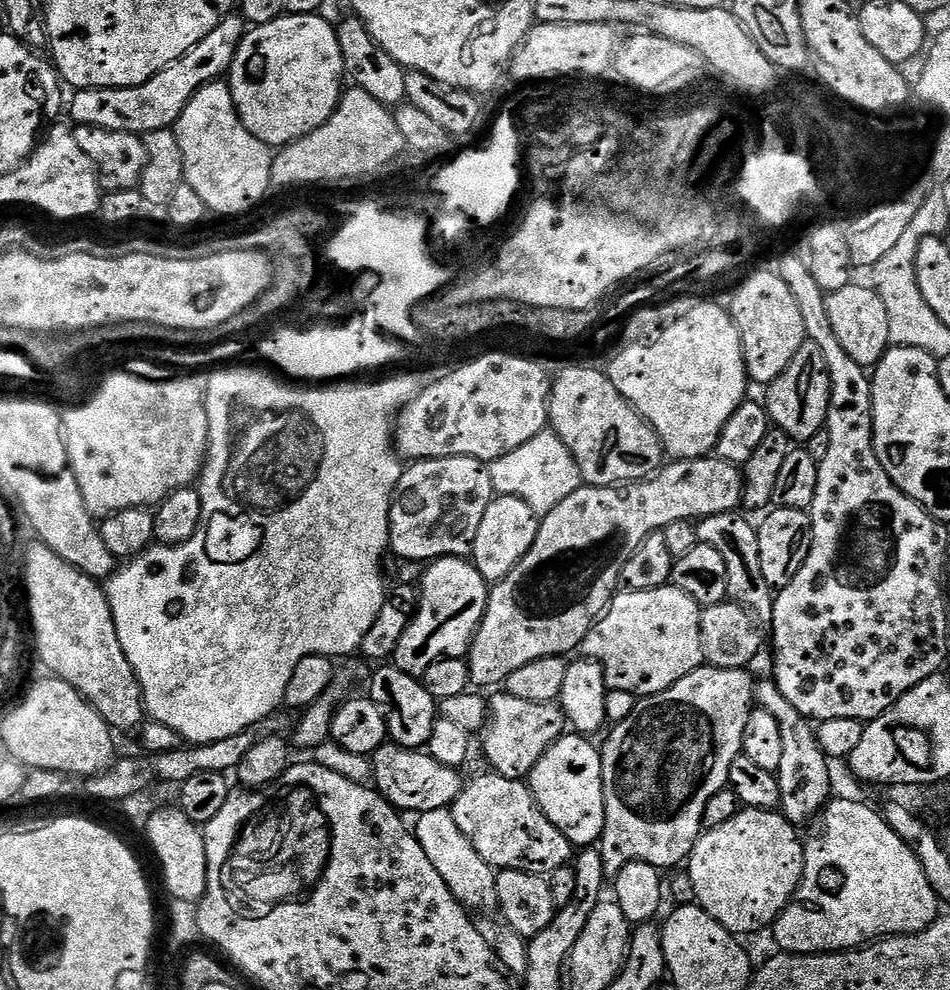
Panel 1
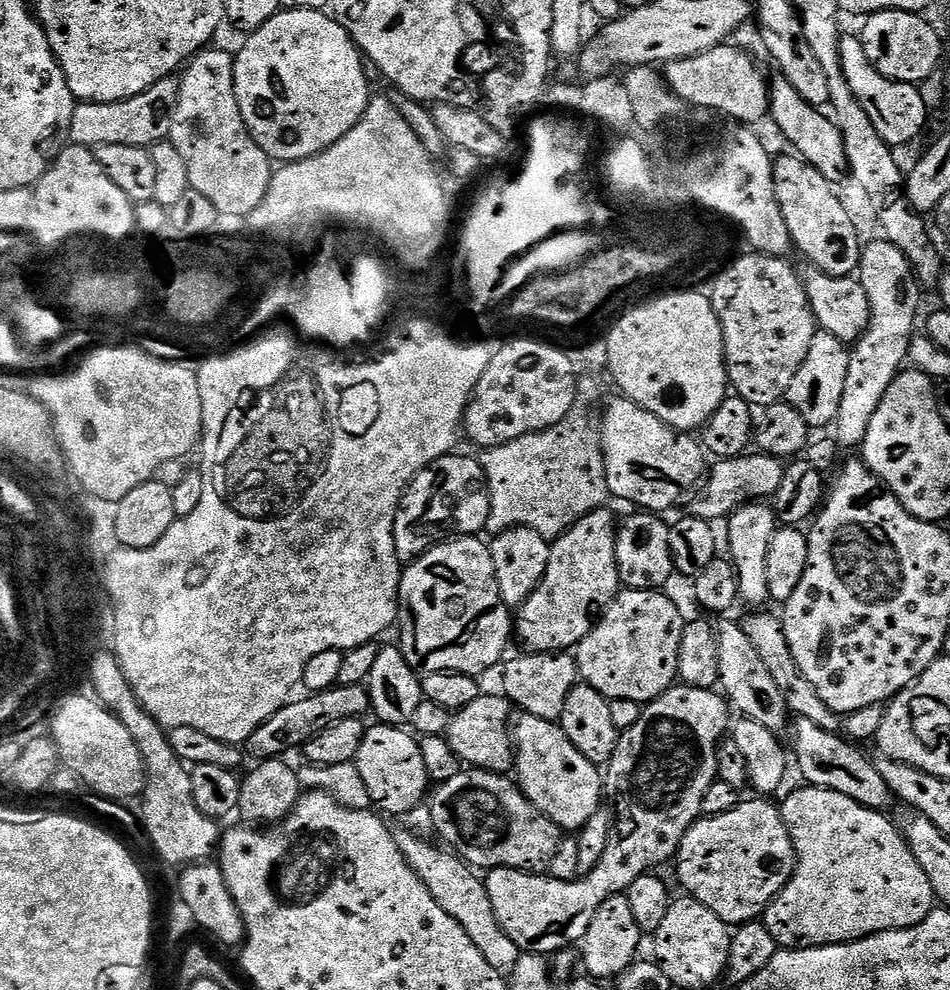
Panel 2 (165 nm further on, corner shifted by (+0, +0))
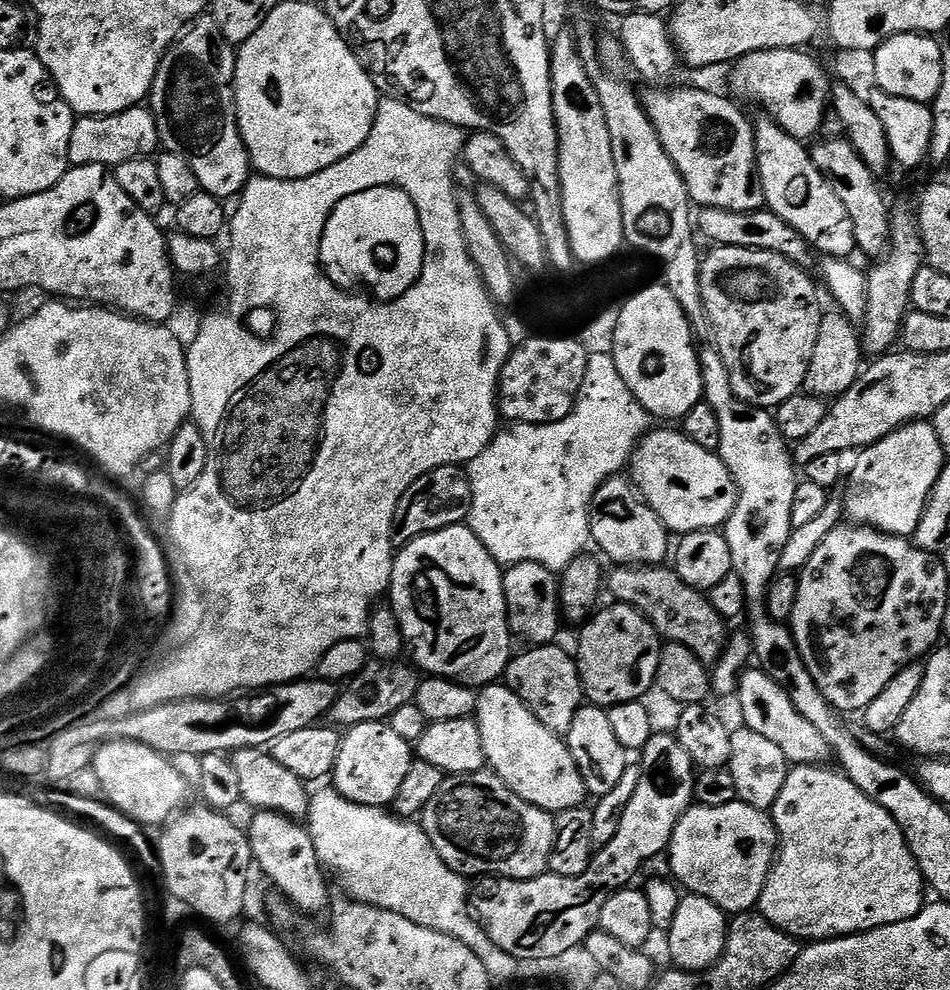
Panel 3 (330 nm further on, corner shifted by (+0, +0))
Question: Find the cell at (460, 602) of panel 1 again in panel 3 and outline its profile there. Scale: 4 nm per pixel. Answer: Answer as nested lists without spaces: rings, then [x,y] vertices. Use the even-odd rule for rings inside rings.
[[[467,523],[428,532],[403,545],[392,561],[391,596],[390,606],[396,611],[402,626],[404,643],[410,649],[410,656],[412,652],[411,659],[421,673],[445,676],[448,680],[459,680],[469,686],[495,684],[507,673],[514,655],[514,637],[508,628],[504,572]]]

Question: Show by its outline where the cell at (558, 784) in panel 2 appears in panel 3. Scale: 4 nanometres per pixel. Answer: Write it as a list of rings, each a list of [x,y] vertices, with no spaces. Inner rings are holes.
[[[503,683],[479,689],[474,719],[482,730],[482,744],[488,759],[487,767],[495,772],[518,798],[542,810],[559,814],[579,808],[589,799],[582,774],[570,754],[567,743],[556,736]]]

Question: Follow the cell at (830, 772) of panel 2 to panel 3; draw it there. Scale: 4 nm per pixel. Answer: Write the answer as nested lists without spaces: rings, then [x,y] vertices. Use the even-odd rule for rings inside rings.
[[[752,666],[741,672],[738,681],[739,700],[740,712],[744,715],[743,727],[754,730],[765,738],[770,738],[770,742],[775,742],[778,750],[782,750],[782,754],[786,754],[789,765],[824,766],[829,763],[833,750],[826,742],[826,738],[822,738],[818,726],[814,726],[809,719],[798,714],[790,694],[786,694],[786,690],[782,690],[782,686],[778,686],[778,682],[774,682],[774,678],[766,675],[763,668]]]

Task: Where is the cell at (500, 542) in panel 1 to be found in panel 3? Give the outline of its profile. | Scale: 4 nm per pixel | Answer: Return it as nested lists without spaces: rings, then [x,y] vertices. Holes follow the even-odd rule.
[[[538,562],[513,564],[504,572],[504,593],[508,607],[508,628],[513,637],[525,640],[525,645],[551,644],[557,639],[562,625],[560,580],[557,573],[546,570]]]

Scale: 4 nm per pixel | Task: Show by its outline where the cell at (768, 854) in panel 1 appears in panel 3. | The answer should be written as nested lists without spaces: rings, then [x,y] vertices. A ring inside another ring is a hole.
[[[739,802],[726,806],[701,804],[689,808],[678,822],[666,851],[672,863],[672,876],[681,889],[694,896],[710,898],[710,902],[717,904],[726,914],[739,914],[753,911],[759,905],[764,883],[778,855],[778,837],[767,811]]]

